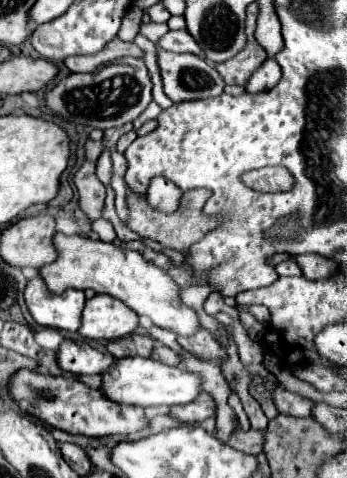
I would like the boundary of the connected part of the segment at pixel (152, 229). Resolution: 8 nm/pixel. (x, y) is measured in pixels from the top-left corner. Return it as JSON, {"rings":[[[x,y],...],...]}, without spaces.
{"rings":[[[190,190],[190,192],[184,192],[182,196],[182,208],[176,210],[174,214],[158,214],[158,210],[154,210],[148,202],[146,202],[146,196],[136,196],[132,192],[128,192],[128,210],[130,210],[130,216],[128,216],[128,228],[138,232],[142,238],[150,238],[150,240],[156,240],[160,242],[164,248],[172,248],[172,250],[178,250],[184,254],[184,262],[180,264],[182,270],[186,272],[192,272],[192,266],[188,264],[188,252],[190,252],[190,246],[200,242],[208,230],[216,228],[218,226],[218,220],[216,218],[210,218],[202,212],[202,206],[206,202],[206,190]]]}

